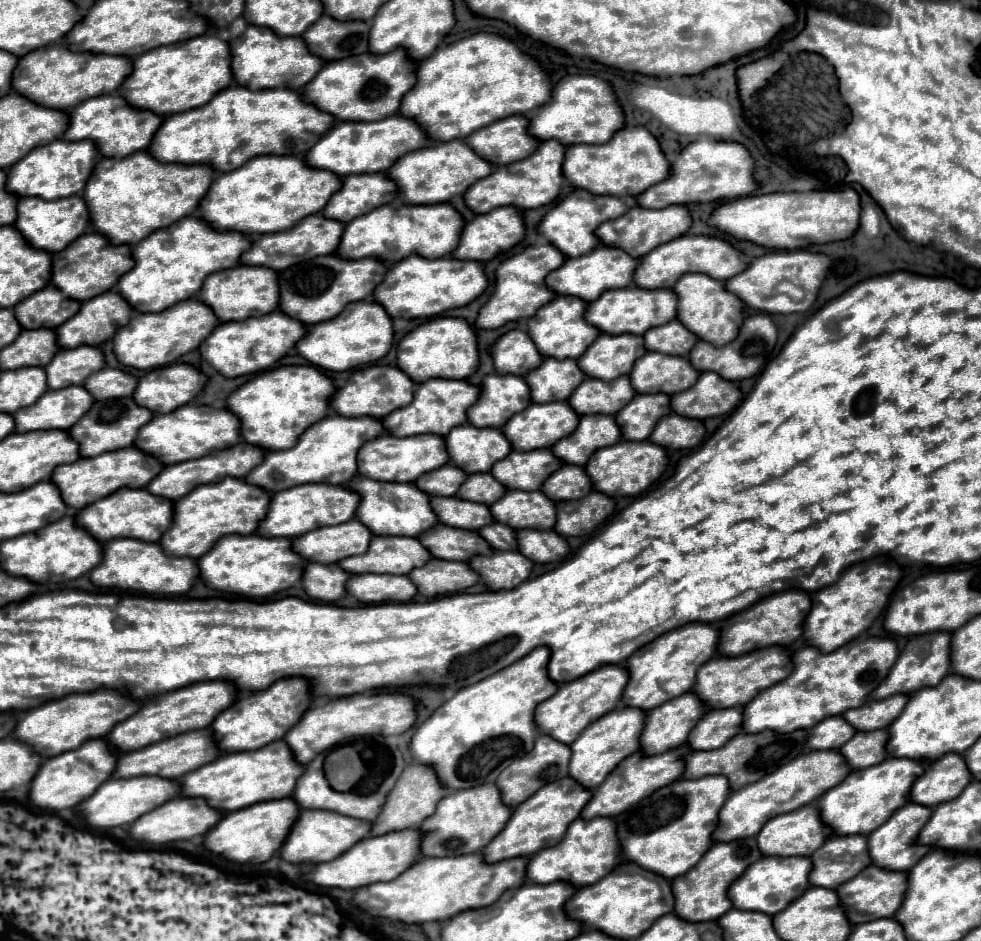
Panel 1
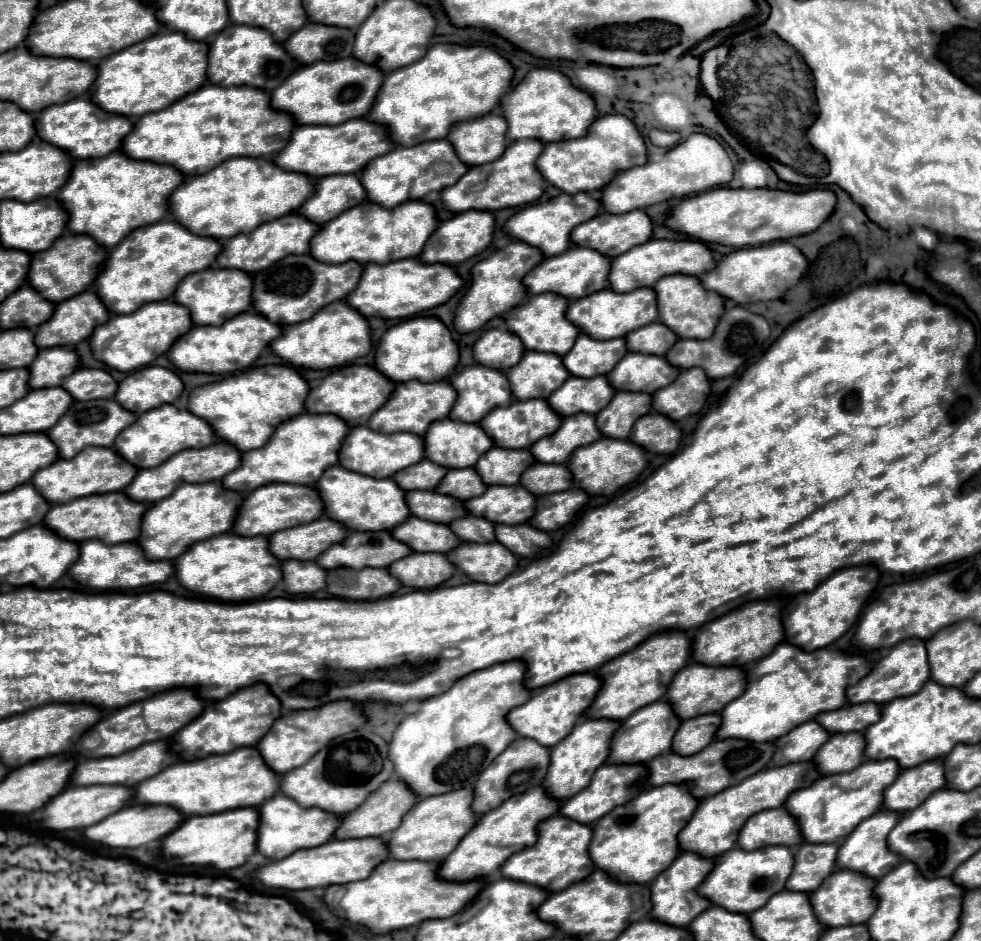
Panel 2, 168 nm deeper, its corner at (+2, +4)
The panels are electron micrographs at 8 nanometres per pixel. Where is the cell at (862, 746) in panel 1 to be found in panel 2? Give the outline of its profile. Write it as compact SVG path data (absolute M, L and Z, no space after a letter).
M838 732L828 738L828 742L818 750L814 762L822 774L850 772L864 760L866 738L862 732Z

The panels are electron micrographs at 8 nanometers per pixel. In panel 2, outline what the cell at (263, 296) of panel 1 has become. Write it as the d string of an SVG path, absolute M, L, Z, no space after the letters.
M206 268L202 272L194 272L182 280L178 286L178 292L174 294L174 300L178 304L190 308L190 316L194 324L206 326L206 324L222 324L230 316L236 316L238 312L246 312L252 308L252 290L254 282L248 272L238 272L234 268Z

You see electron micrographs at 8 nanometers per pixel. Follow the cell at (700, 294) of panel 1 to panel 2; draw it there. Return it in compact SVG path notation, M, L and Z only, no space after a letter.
M688 274L664 276L662 280L658 280L654 290L658 294L660 320L668 328L672 328L680 338L706 340L714 334L714 330L720 322L720 316L724 312L724 298L718 292L704 290L702 282L696 276L688 276Z

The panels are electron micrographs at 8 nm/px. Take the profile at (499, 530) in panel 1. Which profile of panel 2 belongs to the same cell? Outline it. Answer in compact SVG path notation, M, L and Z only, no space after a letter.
M472 514L466 516L466 520L454 520L450 528L454 528L454 532L464 542L494 542L496 540L494 524L486 518L478 518Z

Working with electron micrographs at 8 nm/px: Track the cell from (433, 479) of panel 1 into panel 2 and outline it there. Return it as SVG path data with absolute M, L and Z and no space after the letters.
M424 458L418 464L398 472L394 476L394 480L406 492L410 492L410 490L436 490L436 486L442 482L446 472L448 472L448 468L442 468L442 466Z

